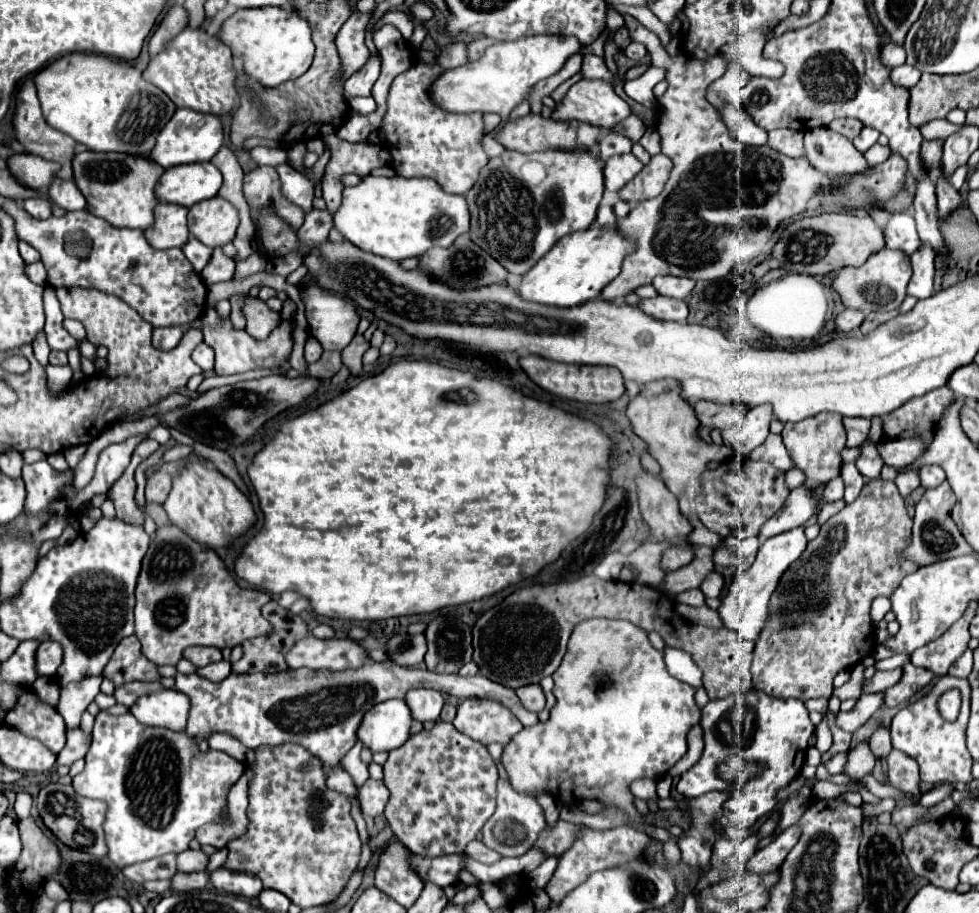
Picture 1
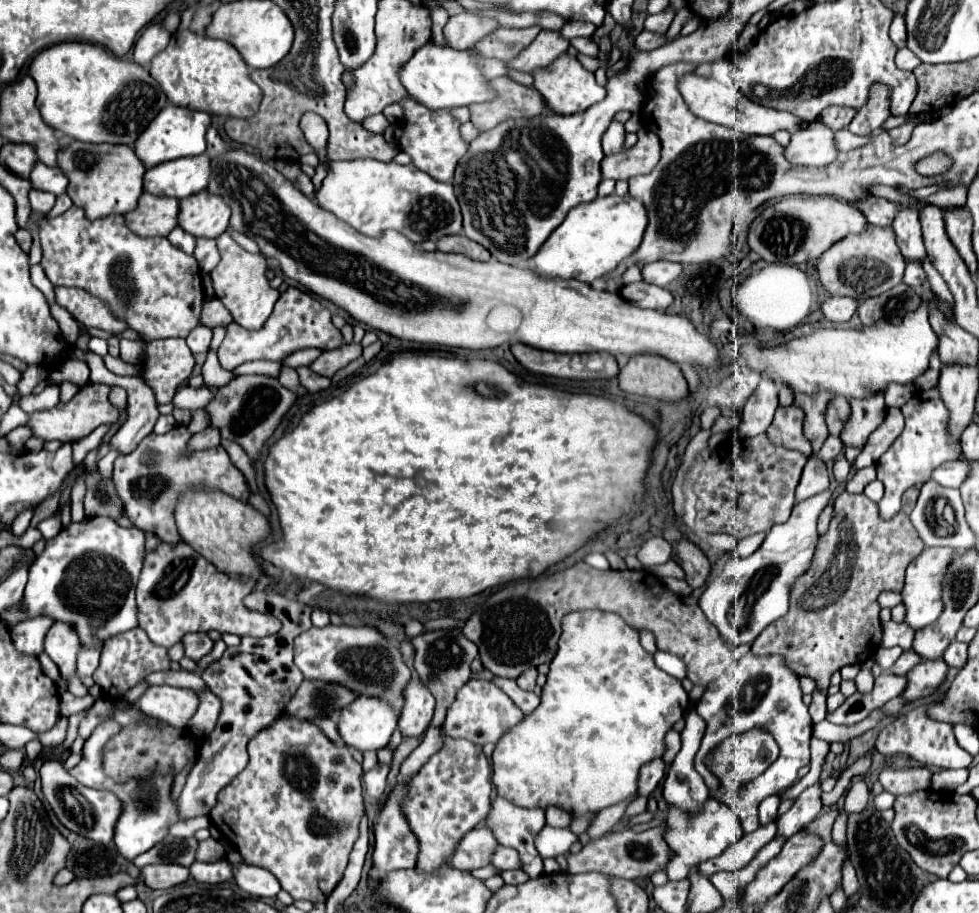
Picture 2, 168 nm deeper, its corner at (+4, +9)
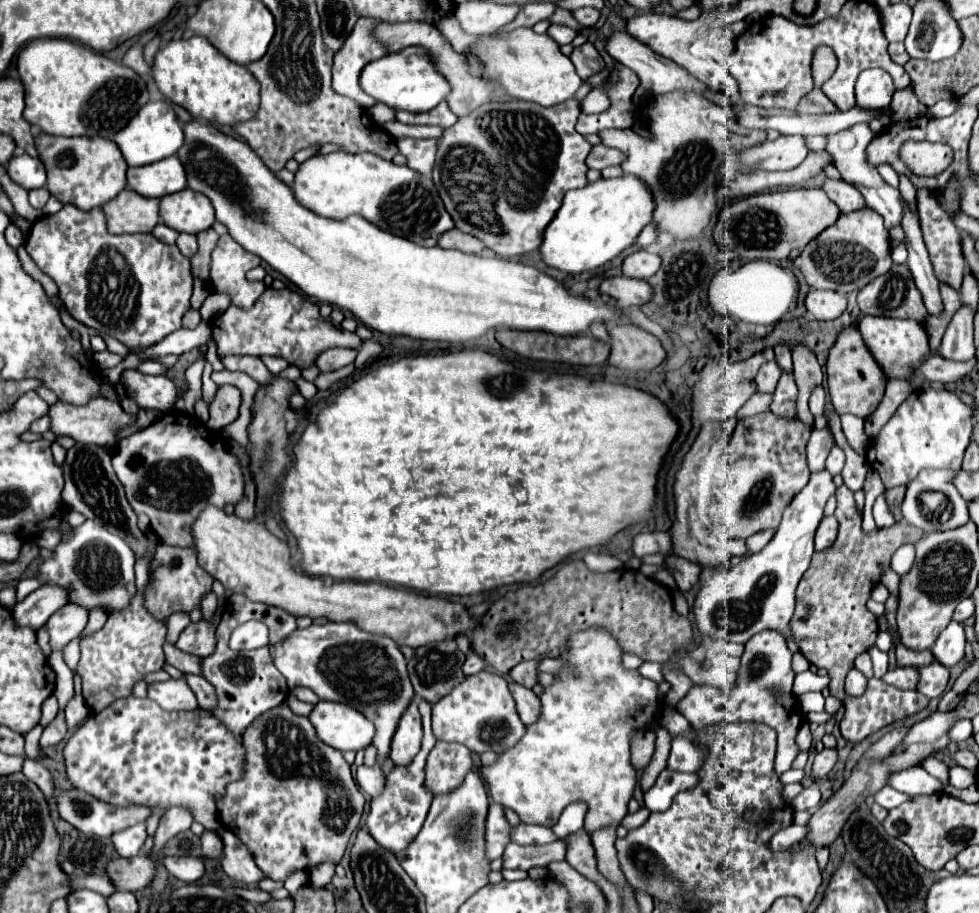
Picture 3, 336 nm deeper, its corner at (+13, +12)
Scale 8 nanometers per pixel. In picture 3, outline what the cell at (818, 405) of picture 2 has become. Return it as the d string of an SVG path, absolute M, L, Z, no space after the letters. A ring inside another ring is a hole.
M796 343L792 347L792 361L794 361L794 375L798 385L796 415L800 421L812 425L814 417L808 409L808 397L812 389L822 383L822 369L820 369L820 363L816 361L816 355L808 349L808 345L802 345L802 343Z

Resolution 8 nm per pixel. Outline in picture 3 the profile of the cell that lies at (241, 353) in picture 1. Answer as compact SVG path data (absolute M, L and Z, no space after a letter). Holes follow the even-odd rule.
M272 289L258 297L256 305L250 309L240 309L238 305L230 305L224 315L218 315L212 323L212 335L222 357L226 355L278 355L284 357L290 365L298 369L306 369L314 365L318 355L330 347L350 347L358 349L362 339L356 333L334 327L332 323L320 317L318 305L304 299L302 295L290 289Z

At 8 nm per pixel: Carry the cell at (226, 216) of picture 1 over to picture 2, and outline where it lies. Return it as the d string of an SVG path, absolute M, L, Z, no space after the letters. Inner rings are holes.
M201 190L201 192L193 194L191 198L183 198L179 208L181 208L179 210L179 226L185 228L195 238L217 238L219 234L223 234L229 228L231 208L217 194L209 194L207 190Z

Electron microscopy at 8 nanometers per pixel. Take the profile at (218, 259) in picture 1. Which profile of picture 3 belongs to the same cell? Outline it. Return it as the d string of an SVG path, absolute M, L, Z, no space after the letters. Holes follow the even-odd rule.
M180 233L178 239L176 239L176 245L180 249L182 255L186 257L192 257L198 249L198 243L196 243L196 235L190 235L190 233Z

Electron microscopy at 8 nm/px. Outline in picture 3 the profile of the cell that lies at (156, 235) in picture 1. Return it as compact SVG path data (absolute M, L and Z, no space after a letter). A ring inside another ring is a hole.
M132 189L120 191L102 211L106 215L108 233L150 233L158 223L160 199L148 199Z

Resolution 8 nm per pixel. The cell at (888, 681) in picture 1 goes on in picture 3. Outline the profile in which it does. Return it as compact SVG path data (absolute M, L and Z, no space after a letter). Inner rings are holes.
M896 643L896 659L898 659L898 667L922 667L934 661L930 651L912 651L902 643Z

